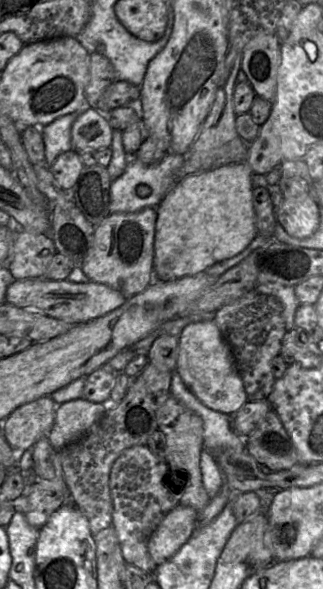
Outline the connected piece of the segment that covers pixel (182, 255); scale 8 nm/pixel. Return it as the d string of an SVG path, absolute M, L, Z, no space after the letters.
M247 162L226 164L220 167L198 172L186 176L179 180L162 198L156 207L156 224L154 235L154 256L153 256L153 275L157 281L170 281L185 276L195 275L203 272L217 262L229 259L242 252L257 235L256 216L253 208L253 171Z

